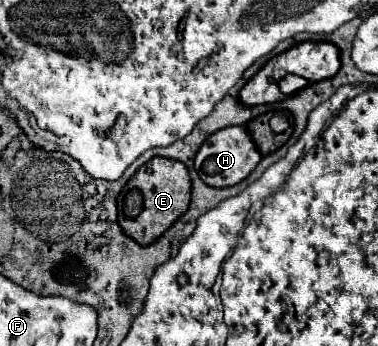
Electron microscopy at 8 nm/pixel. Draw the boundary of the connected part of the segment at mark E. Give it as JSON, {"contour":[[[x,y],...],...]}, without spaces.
{"contour":[[[153,158],[147,164],[143,164],[137,170],[137,174],[127,182],[125,196],[131,190],[137,190],[141,194],[143,210],[135,218],[129,218],[123,212],[119,212],[119,220],[117,222],[119,222],[119,226],[123,228],[123,232],[129,238],[133,238],[141,246],[149,246],[167,228],[171,228],[173,222],[177,218],[181,218],[181,214],[185,214],[185,210],[189,206],[189,196],[191,196],[191,178],[189,178],[189,172],[187,172],[183,162],[169,160],[169,158]]]}

